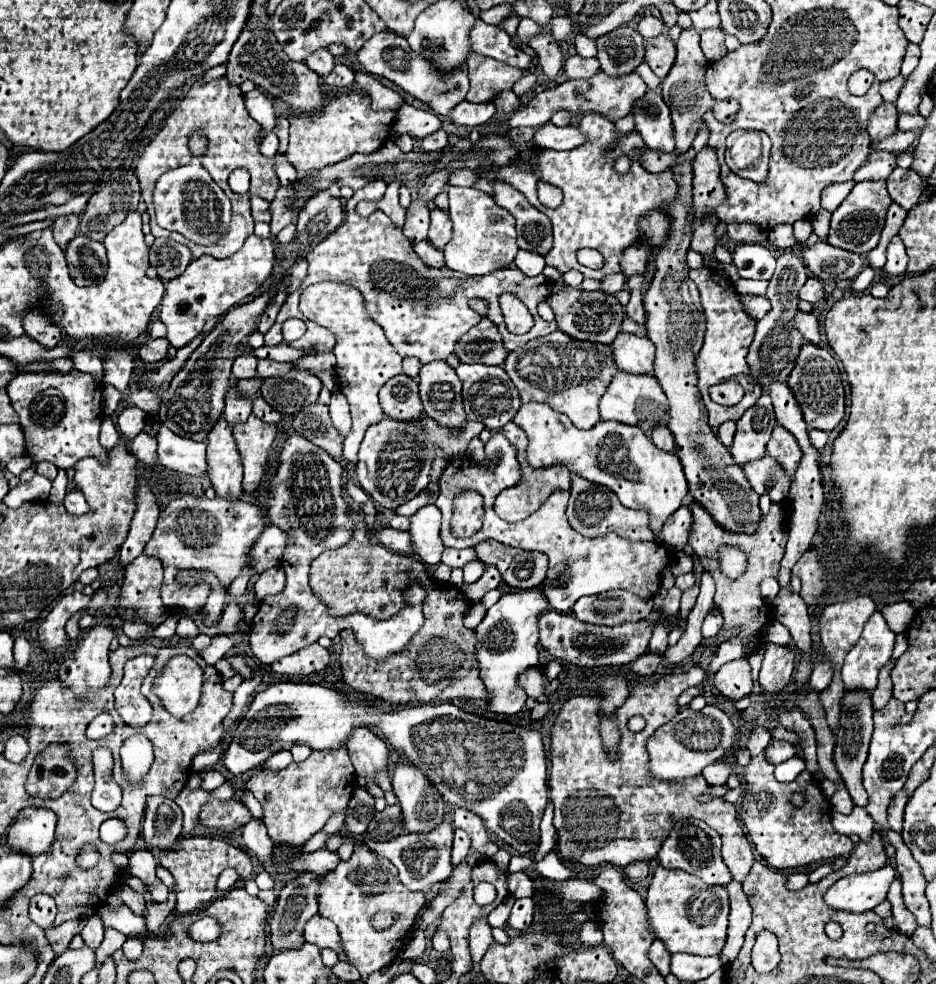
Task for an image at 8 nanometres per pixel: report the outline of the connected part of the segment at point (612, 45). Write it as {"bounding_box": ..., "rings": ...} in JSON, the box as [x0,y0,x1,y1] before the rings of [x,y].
{"bounding_box":[598,25,644,75],"rings":[[[630,25],[598,37],[598,61],[606,75],[628,75],[644,61],[644,37]]]}

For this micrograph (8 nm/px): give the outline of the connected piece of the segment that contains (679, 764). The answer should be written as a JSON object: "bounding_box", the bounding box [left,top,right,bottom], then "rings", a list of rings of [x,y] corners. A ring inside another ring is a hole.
{"bounding_box":[648,705,738,779],"rings":[[[706,705],[702,711],[684,707],[674,719],[656,731],[648,741],[650,755],[650,773],[656,779],[684,779],[700,775],[706,765],[716,763],[726,753],[734,749],[738,731],[734,729],[730,717],[714,705]]]}

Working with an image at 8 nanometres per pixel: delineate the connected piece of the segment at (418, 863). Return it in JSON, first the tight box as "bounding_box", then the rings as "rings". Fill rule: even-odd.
{"bounding_box":[368,821,454,891],"rings":[[[442,821],[436,829],[428,833],[408,833],[408,835],[398,835],[396,839],[390,839],[386,843],[368,843],[368,847],[386,859],[390,859],[396,869],[400,881],[412,889],[412,891],[426,891],[434,887],[436,883],[442,883],[448,873],[452,873],[450,865],[450,851],[452,851],[452,833],[454,827],[450,821]],[[416,845],[432,845],[432,847],[416,847]]]}

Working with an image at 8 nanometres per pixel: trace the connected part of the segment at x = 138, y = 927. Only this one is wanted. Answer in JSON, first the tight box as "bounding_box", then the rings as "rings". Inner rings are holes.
{"bounding_box":[96,903,146,935],"rings":[[[106,903],[96,911],[96,915],[102,919],[104,927],[112,927],[122,931],[124,935],[146,935],[146,925],[144,925],[144,917],[134,915],[126,905],[112,909]]]}

